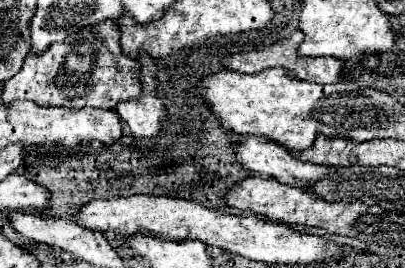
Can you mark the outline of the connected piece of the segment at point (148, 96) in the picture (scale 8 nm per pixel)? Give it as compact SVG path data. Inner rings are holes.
M144 53L144 69L140 71L140 85L142 85L140 97L116 105L120 119L124 119L132 135L138 139L158 137L160 121L162 117L166 117L164 105L160 105L160 99L154 93L154 73L156 73L154 61Z

